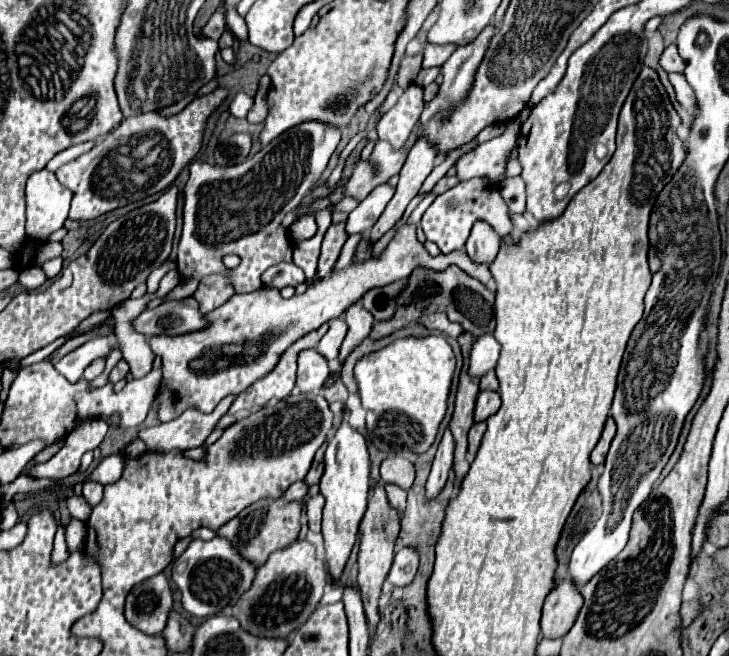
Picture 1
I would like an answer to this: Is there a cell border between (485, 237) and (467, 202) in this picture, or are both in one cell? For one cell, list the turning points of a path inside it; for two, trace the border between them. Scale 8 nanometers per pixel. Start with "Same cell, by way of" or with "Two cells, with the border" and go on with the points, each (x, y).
Two cells, with the border (464, 249), (473, 226), (480, 221), (489, 224), (502, 241)

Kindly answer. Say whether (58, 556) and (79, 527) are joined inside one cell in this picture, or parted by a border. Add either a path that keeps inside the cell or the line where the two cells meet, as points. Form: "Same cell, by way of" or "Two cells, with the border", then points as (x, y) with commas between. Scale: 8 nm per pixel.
Two cells, with the border (64, 526), (64, 531), (70, 552)

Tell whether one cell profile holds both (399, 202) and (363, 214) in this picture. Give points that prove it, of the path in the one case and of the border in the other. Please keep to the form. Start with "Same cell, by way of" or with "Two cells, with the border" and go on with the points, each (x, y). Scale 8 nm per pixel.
Two cells, with the border (364, 233), (368, 233), (377, 223), (387, 204), (395, 195), (396, 188)

